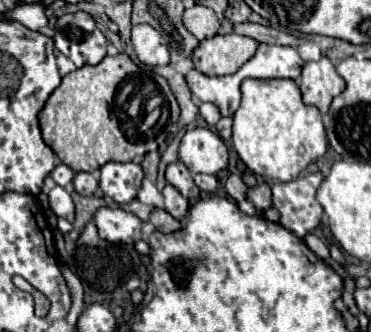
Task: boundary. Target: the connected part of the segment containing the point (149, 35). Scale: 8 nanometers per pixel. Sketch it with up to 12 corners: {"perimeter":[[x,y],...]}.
{"perimeter":[[147,23],[132,27],[131,43],[141,63],[167,65],[169,51]]}

